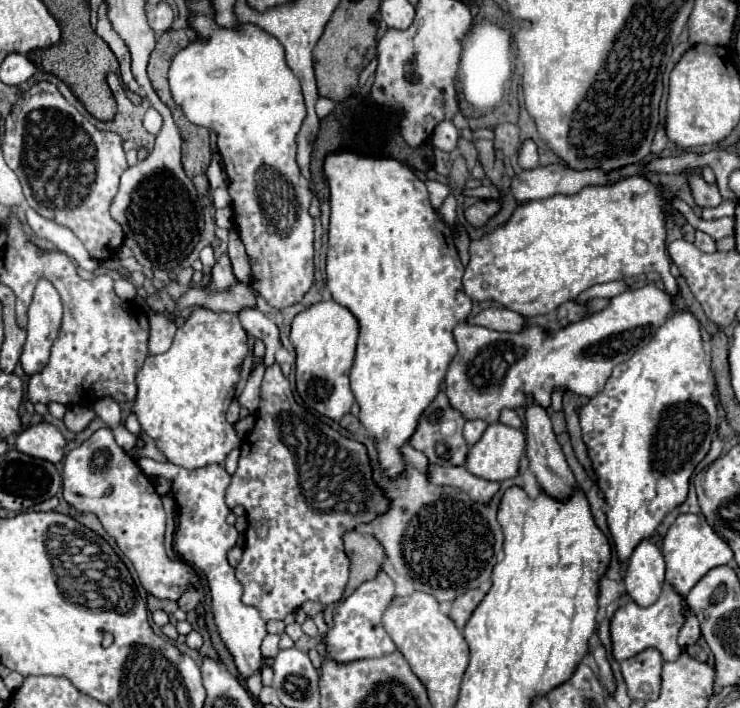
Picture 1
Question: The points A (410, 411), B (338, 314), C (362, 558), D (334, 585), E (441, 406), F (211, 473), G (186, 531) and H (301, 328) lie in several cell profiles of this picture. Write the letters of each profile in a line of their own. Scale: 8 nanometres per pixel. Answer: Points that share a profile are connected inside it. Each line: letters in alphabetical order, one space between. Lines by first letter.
A
B H
C
D
E
F G

